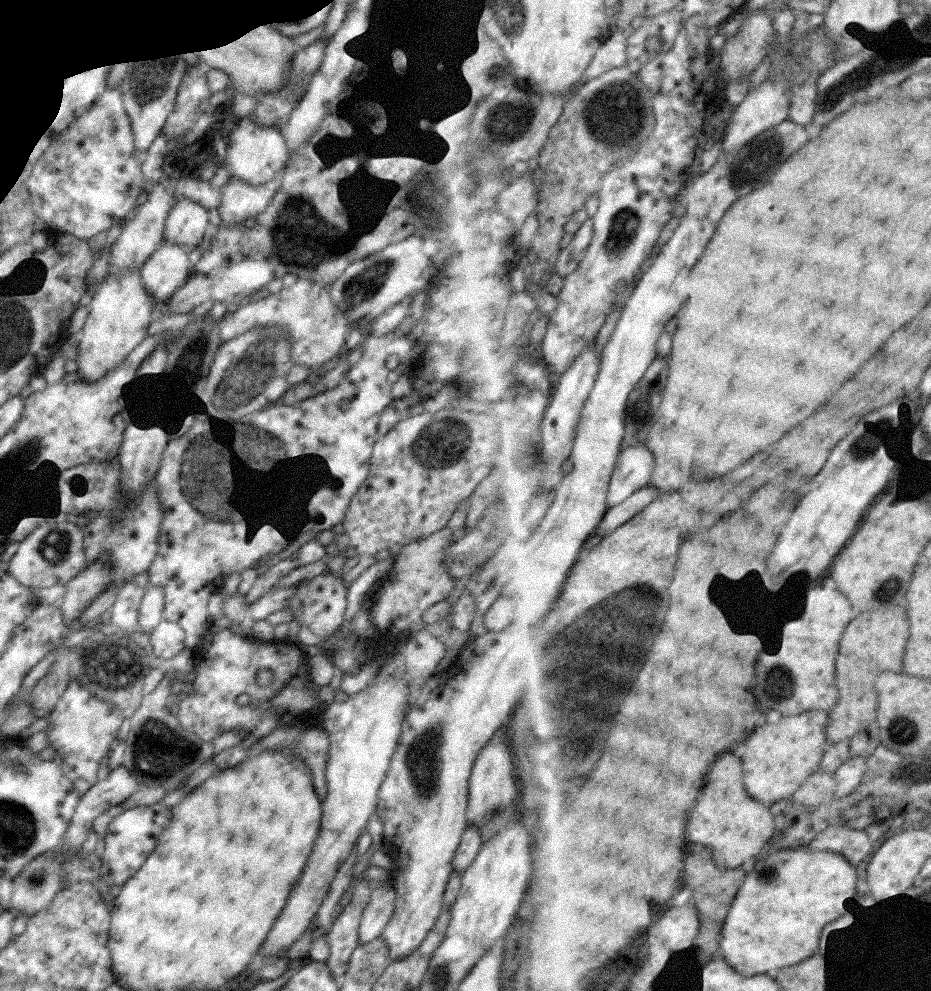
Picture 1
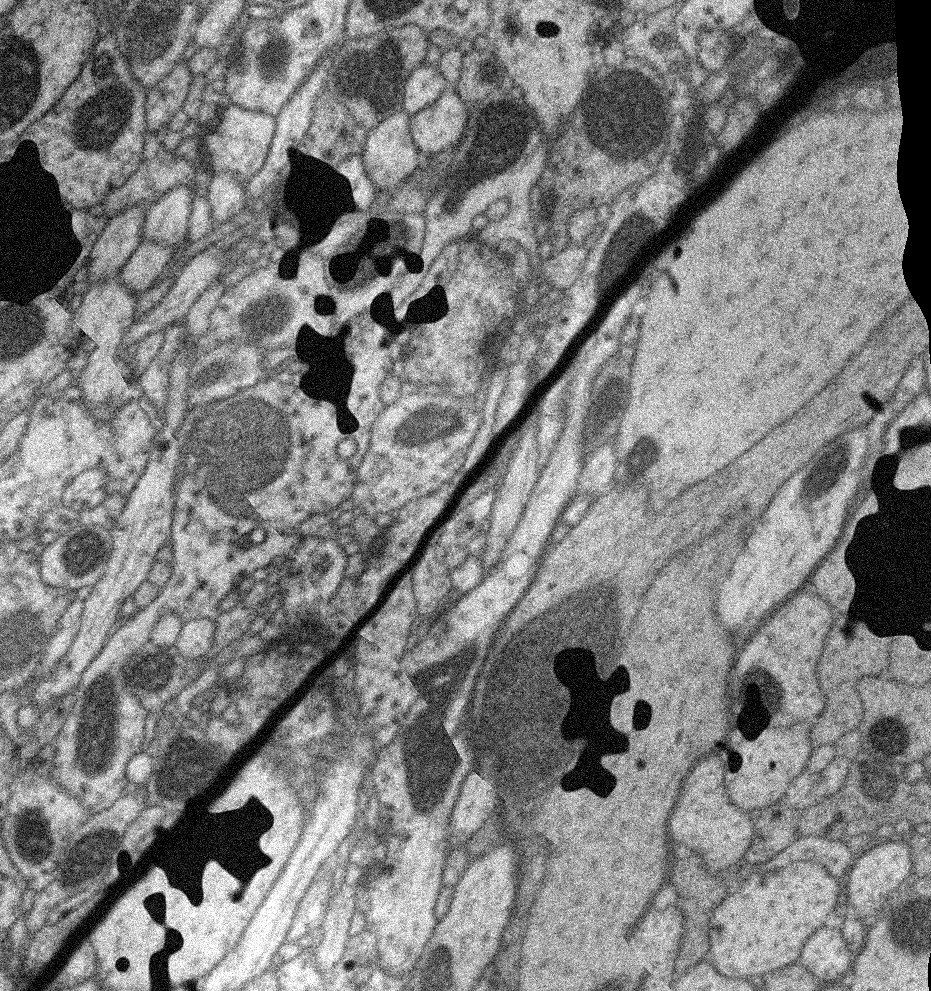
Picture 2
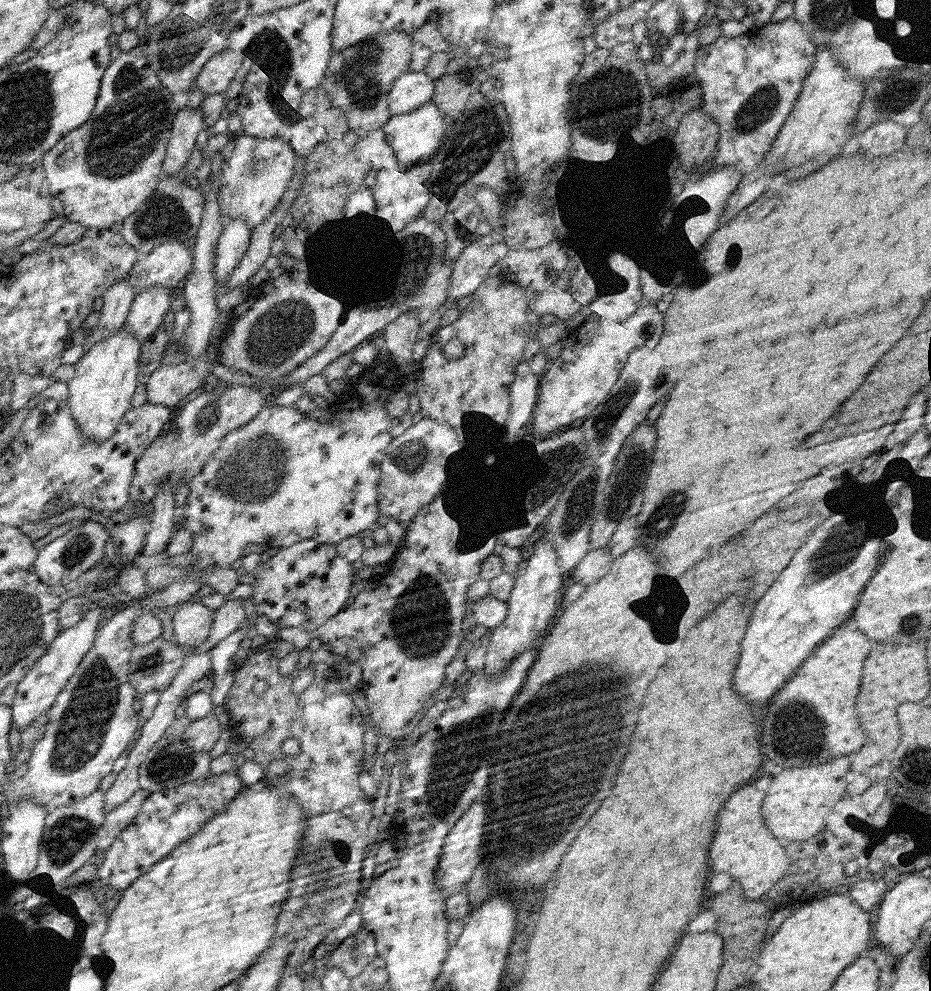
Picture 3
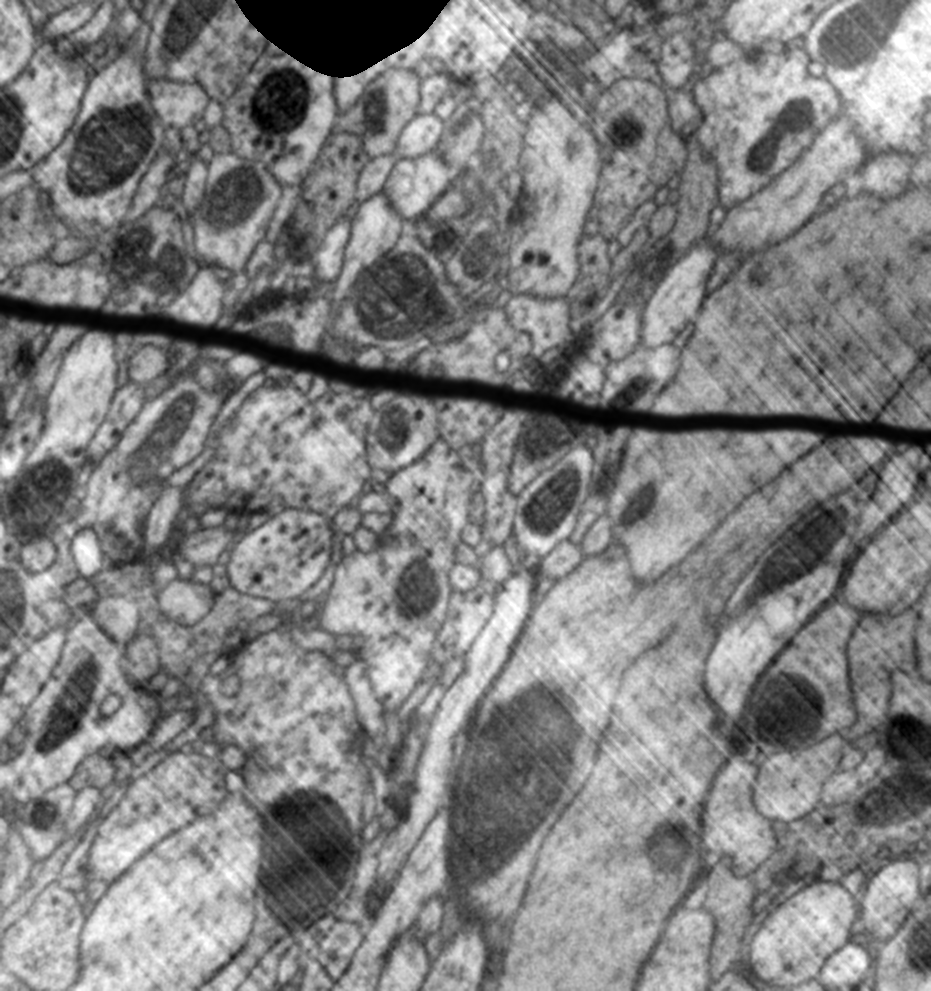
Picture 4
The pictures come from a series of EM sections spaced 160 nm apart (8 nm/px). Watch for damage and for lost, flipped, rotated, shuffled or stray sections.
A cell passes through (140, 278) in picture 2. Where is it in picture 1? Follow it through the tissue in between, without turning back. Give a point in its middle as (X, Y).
(170, 268)

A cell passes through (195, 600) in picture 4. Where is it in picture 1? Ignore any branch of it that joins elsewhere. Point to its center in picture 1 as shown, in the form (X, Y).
(169, 640)

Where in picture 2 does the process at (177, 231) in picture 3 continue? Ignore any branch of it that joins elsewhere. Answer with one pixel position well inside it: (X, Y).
(160, 172)

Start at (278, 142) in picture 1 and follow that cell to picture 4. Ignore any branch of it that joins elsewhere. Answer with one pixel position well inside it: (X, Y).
(241, 197)

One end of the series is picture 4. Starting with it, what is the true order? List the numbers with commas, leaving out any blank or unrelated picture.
4, 3, 2, 1

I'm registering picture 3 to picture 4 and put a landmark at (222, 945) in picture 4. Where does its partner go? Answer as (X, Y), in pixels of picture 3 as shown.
(235, 961)

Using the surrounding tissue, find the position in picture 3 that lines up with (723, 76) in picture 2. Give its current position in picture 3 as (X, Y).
(699, 60)

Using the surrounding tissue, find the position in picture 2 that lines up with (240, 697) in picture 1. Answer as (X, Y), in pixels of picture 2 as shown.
(265, 698)

